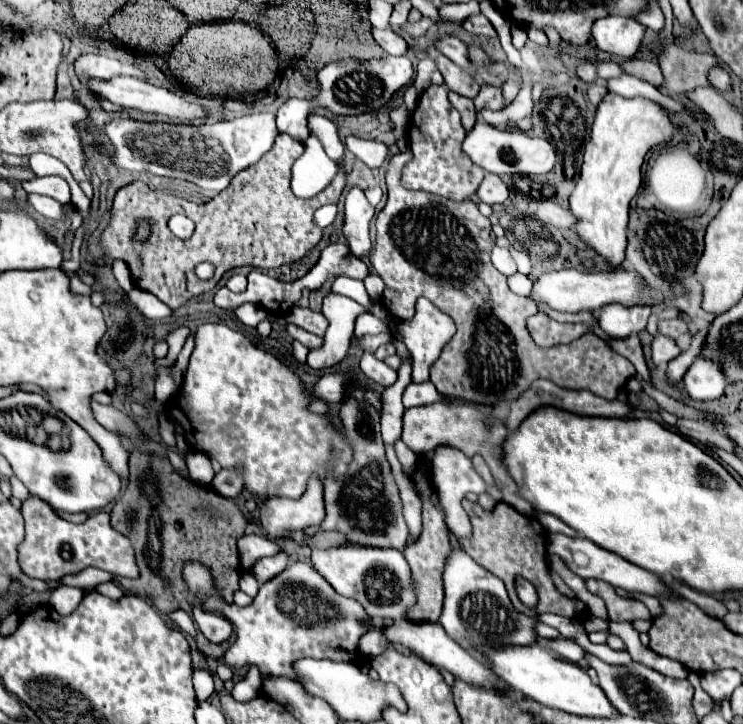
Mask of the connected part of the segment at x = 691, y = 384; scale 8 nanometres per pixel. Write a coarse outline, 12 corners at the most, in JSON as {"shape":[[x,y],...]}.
{"shape":[[699,357],[685,373],[691,399],[713,401],[727,379],[717,363]]}

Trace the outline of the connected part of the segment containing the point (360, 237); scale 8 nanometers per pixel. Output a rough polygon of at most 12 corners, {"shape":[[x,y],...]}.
{"shape":[[359,187],[345,201],[343,235],[353,257],[371,253],[375,209]]}

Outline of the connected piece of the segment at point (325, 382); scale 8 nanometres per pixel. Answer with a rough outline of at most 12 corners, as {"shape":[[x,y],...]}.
{"shape":[[323,375],[313,397],[339,403],[349,375]]}

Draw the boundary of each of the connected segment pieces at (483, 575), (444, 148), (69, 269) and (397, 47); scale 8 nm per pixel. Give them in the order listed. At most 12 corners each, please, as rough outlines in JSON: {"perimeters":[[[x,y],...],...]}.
{"perimeters":[[[451,549],[439,623],[469,653],[537,643],[556,628],[609,665],[631,655],[593,645],[583,623],[513,607],[503,581]],[[445,85],[423,91],[401,181],[447,199],[477,191],[485,171]],[[83,227],[77,229],[72,243],[73,258],[63,261],[60,266],[69,274],[80,268]],[[375,29],[373,39],[389,55],[405,55],[407,43],[391,29]]]}

